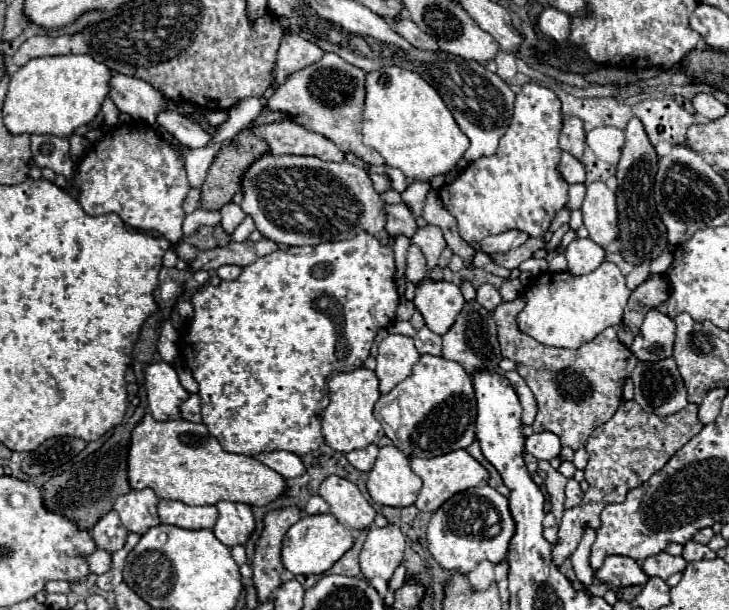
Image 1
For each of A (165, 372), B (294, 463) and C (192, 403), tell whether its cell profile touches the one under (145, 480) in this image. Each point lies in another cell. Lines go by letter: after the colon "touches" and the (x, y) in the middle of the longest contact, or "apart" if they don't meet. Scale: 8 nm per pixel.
A: touches (161, 421)
B: touches (270, 468)
C: touches (190, 421)

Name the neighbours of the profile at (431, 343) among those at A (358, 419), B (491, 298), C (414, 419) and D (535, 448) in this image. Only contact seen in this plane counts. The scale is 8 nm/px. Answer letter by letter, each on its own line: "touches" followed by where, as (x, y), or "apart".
A: apart
B: apart
C: touches (431, 354)
D: apart

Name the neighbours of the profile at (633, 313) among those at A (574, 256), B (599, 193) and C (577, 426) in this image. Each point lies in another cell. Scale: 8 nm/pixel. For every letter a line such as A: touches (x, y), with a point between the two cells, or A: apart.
A: apart
B: apart
C: touches (620, 339)

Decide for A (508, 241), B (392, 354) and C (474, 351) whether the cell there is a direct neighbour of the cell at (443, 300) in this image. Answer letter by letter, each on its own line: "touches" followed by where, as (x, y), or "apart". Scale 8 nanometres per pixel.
A: apart
B: apart
C: touches (455, 320)

